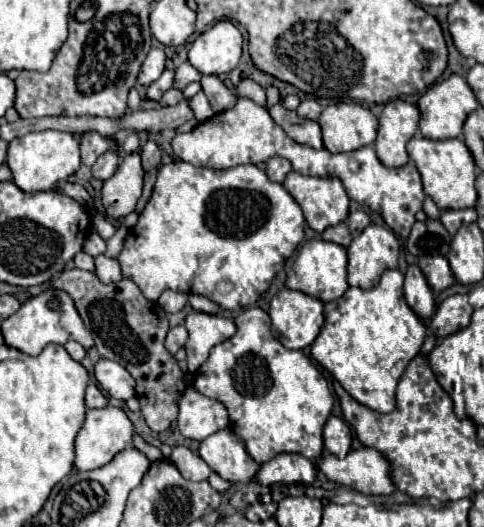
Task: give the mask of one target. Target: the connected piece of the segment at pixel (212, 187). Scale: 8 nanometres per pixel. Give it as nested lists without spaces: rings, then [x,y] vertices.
[[[176,160],[160,168],[152,198],[140,214],[138,224],[128,232],[118,262],[122,266],[122,276],[132,280],[148,300],[158,300],[160,294],[170,288],[206,296],[222,310],[240,312],[270,288],[274,276],[284,268],[286,258],[292,256],[304,240],[304,226],[302,210],[288,190],[272,182],[266,172],[254,164],[210,170]]]

